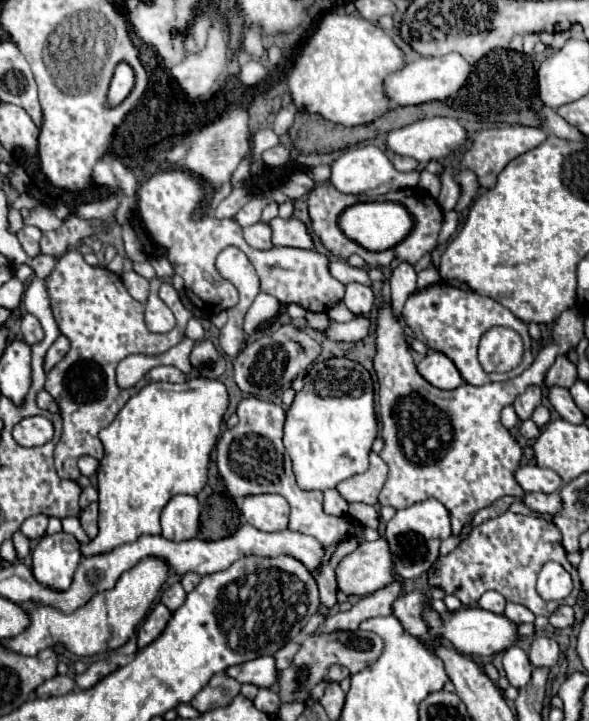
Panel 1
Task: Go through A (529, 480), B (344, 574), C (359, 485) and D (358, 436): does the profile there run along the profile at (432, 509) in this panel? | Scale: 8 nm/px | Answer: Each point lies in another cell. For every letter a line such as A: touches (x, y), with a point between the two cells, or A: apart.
A: apart
B: touches (390, 555)
C: apart
D: apart

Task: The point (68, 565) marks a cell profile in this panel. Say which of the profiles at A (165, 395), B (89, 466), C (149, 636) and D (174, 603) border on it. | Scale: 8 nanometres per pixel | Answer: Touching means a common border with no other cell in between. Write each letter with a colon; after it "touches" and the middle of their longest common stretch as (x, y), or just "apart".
A: touches (79, 550)
B: apart
C: apart
D: apart

